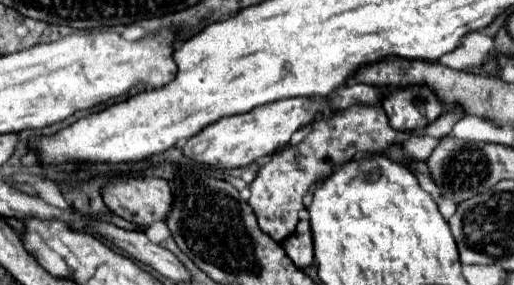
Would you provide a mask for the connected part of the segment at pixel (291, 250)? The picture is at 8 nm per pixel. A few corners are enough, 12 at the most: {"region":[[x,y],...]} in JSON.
{"region":[[307,213],[281,243],[291,261],[305,269],[313,265]]}

